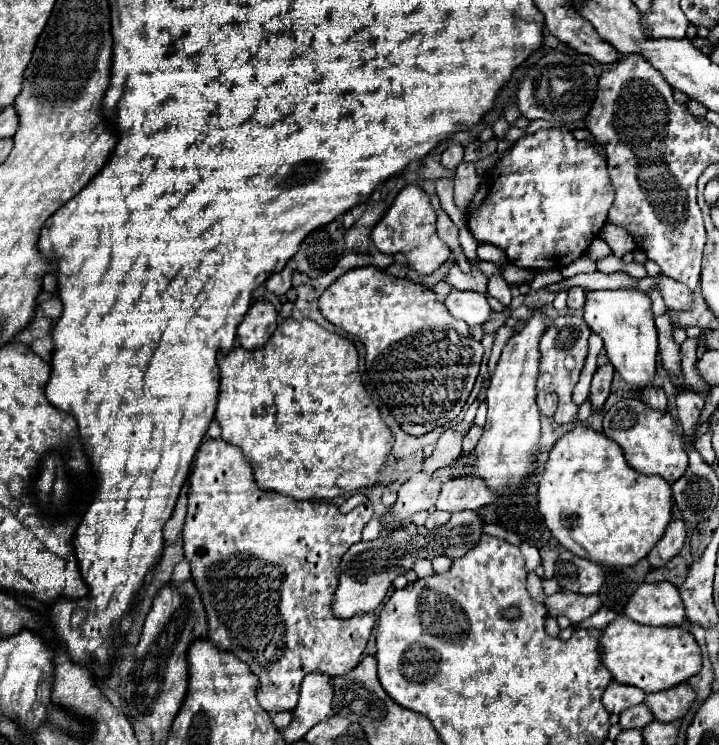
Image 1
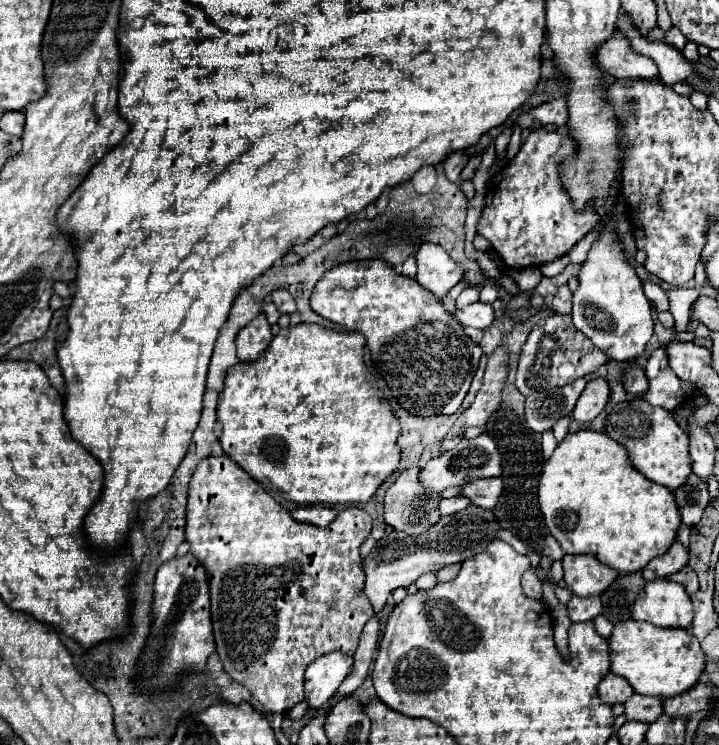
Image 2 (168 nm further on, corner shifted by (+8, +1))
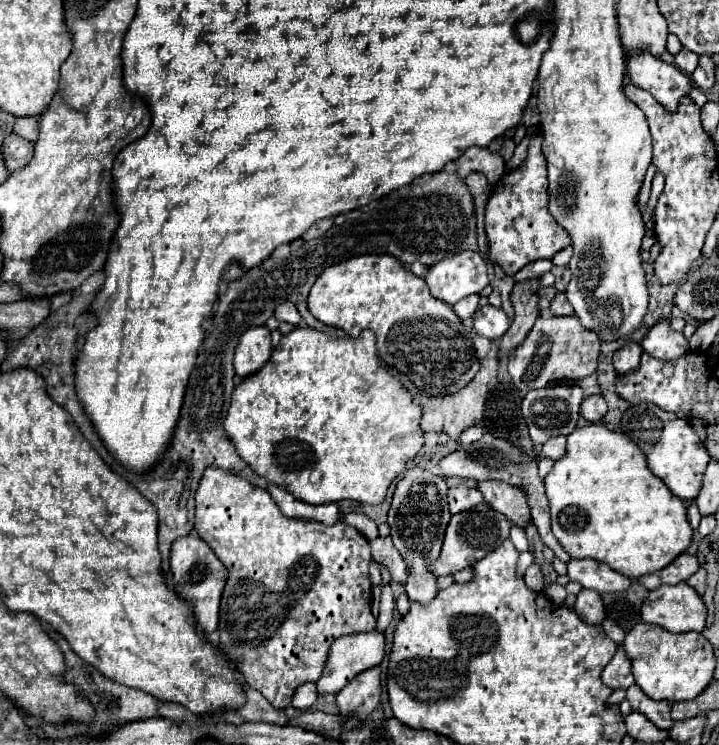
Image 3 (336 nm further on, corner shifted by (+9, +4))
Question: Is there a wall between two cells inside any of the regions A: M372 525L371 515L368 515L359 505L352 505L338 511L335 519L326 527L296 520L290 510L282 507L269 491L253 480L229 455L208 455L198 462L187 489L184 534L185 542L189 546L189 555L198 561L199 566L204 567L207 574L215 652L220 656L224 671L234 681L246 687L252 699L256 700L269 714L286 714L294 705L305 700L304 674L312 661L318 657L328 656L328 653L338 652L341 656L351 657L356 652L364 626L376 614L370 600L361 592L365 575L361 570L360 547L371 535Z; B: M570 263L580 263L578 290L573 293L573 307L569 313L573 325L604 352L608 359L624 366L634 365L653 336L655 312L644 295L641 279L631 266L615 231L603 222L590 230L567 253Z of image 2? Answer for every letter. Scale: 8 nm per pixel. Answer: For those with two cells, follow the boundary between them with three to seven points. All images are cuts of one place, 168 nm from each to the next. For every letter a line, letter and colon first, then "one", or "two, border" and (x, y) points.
A: one
B: two, border (596, 228), (599, 232), (598, 238), (590, 246), (587, 255), (580, 263)

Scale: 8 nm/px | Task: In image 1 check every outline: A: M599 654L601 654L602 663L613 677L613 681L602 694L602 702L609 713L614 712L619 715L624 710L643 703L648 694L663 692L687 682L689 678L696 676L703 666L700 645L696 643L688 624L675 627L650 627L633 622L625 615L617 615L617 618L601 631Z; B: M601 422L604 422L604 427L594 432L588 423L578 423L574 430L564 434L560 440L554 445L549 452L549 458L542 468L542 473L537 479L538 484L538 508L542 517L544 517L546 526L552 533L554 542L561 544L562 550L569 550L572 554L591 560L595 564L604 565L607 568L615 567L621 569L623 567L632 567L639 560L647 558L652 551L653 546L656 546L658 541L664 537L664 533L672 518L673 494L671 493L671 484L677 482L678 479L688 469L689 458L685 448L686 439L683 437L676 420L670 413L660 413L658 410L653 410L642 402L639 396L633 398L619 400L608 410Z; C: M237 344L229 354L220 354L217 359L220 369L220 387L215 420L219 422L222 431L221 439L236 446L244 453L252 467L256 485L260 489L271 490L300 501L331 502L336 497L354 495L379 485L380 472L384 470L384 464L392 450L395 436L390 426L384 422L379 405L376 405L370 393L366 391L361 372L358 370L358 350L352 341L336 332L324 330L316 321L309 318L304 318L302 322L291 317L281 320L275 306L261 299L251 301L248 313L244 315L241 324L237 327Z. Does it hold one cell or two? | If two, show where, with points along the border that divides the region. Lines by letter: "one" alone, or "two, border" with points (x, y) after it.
A: two, border (613, 681), (636, 685), (647, 694)
B: two, border (601, 429), (622, 449), (624, 459), (631, 467), (647, 474), (661, 475), (670, 484)
C: two, border (280, 319), (275, 330), (264, 345), (252, 350), (237, 345)

